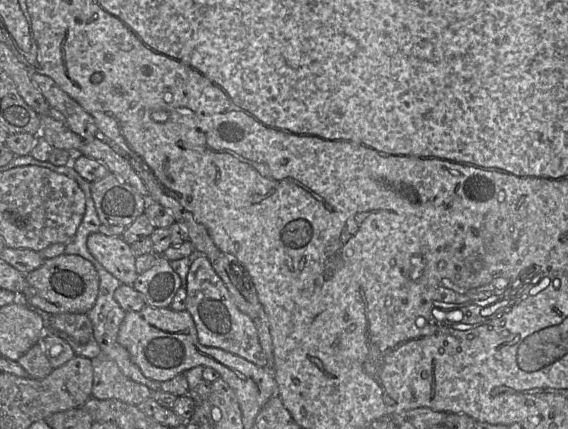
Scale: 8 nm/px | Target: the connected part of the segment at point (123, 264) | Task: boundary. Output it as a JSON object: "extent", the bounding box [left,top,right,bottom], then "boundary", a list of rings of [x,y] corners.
{"extent":[89,232,139,285],"boundary":[[[101,232],[89,235],[89,252],[122,284],[132,285],[139,275],[136,271],[136,256],[131,245],[121,236],[106,236]]]}

